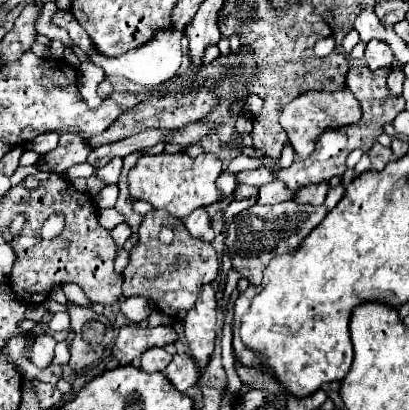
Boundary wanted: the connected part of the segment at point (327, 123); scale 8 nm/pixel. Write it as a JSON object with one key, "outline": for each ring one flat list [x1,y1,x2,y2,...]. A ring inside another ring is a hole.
{"outline":[[342,89,342,91,334,91,334,93,306,91,300,97,296,97,294,101,290,101,286,107,282,107,282,113,280,113,280,125,288,133,290,145,294,147,294,151,300,159,306,159,314,151,318,133,322,133,326,129,338,129,338,127,344,127,350,123,358,123,358,119,360,119,360,103,352,95,350,89]]}

